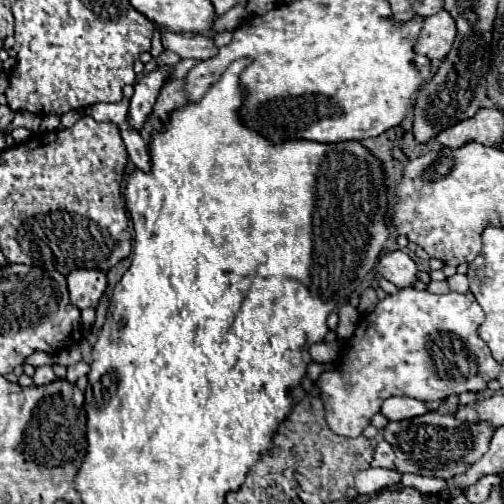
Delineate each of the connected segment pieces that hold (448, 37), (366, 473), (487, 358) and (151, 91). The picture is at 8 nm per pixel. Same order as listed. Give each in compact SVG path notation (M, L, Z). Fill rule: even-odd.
M440 10L438 14L424 18L424 28L414 50L430 60L444 60L454 44L454 38L456 22L446 10Z
M368 468L368 470L362 470L358 472L356 476L356 482L354 482L354 488L360 492L360 494L374 494L374 492L380 492L384 488L390 488L394 484L400 482L400 474L396 470L388 470L388 468Z
M404 288L380 300L376 310L360 320L354 336L344 342L336 368L324 372L316 382L330 430L348 438L360 436L370 424L370 416L380 412L382 402L390 396L410 396L428 402L460 392L486 390L486 384L502 368L478 336L482 322L484 312L470 292L438 296L426 290ZM452 334L462 340L462 352L452 350ZM460 366L472 366L474 372L462 376L458 372Z
M160 66L136 82L134 96L130 98L130 124L134 124L134 128L138 130L142 128L146 116L152 112L156 104L156 98L162 86L168 82L172 72L174 72L174 66Z

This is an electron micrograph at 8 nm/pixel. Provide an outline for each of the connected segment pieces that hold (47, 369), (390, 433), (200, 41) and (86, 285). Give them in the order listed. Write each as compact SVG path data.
M40 366L40 368L36 368L36 374L34 374L34 384L36 386L50 384L52 380L56 380L56 374L54 374L52 366Z
M436 410L426 412L416 418L388 422L384 430L384 440L392 446L396 454L396 470L412 472L418 476L452 478L464 474L472 464L476 464L490 446L494 436L494 426L488 422L460 420L454 414L438 414Z
M168 30L162 32L162 46L166 50L172 50L174 54L178 54L180 58L198 58L198 60L206 60L210 56L216 56L216 52L218 52L212 38L206 38L202 34L184 38L182 34L174 34Z
M78 270L78 272L70 272L70 276L68 276L70 304L80 310L96 308L104 290L106 290L106 274L104 272Z

